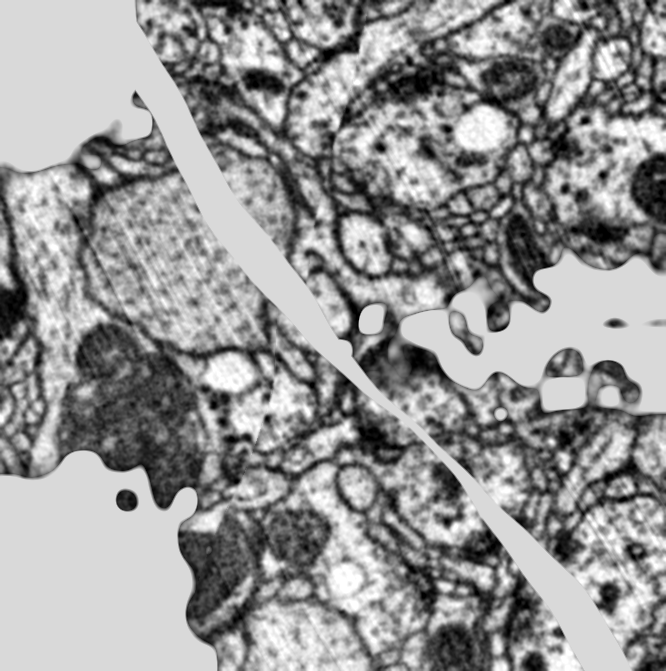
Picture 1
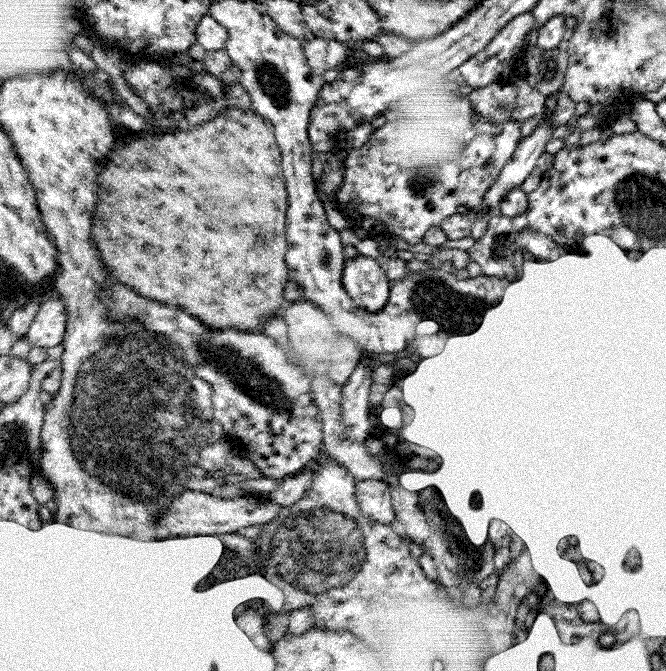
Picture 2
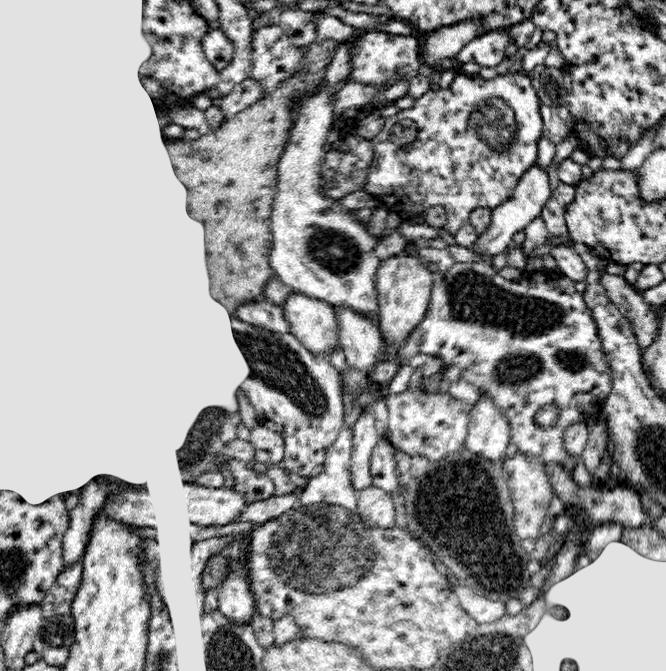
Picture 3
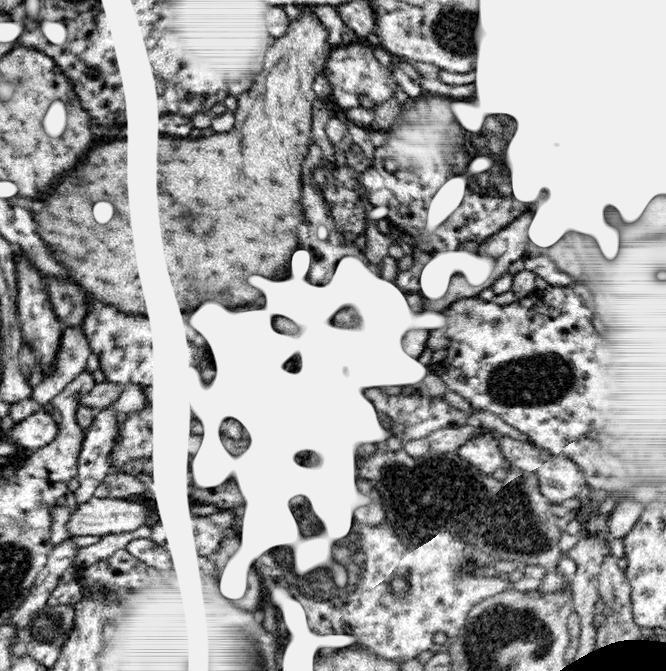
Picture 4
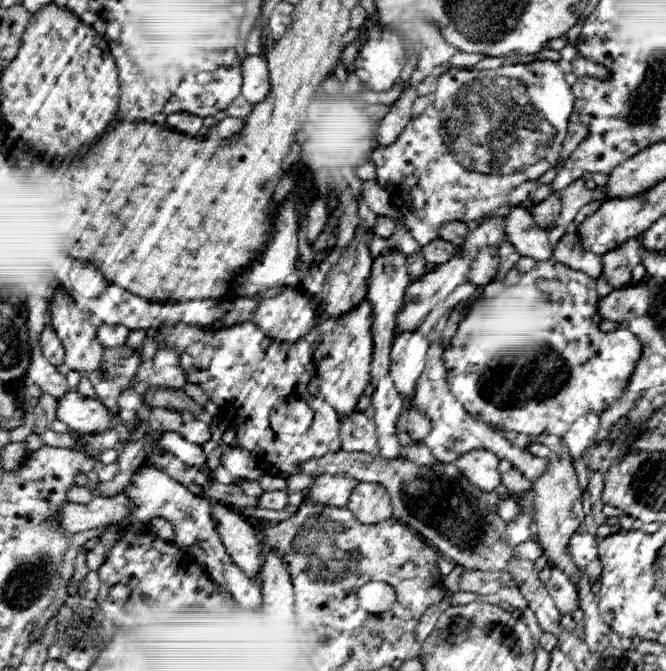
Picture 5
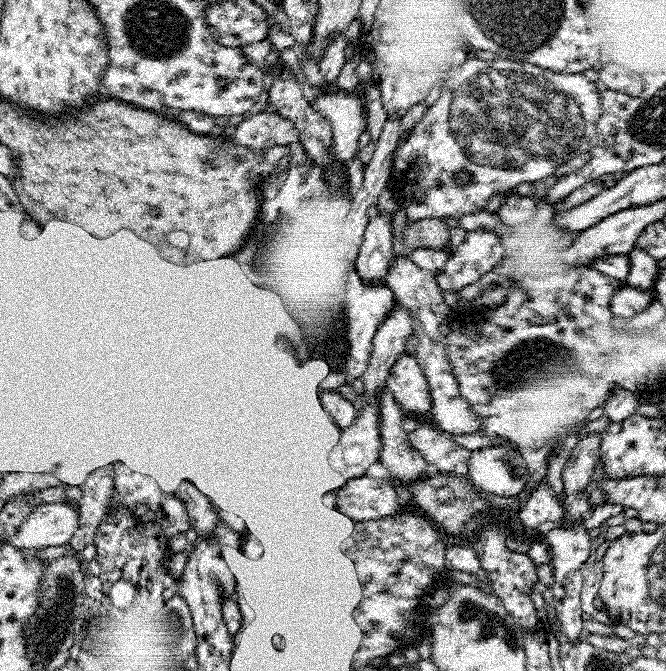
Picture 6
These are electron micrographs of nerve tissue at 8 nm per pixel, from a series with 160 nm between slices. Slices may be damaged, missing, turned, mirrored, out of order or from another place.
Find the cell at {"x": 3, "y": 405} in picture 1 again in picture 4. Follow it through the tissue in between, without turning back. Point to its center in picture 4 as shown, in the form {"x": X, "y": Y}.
{"x": 39, "y": 431}

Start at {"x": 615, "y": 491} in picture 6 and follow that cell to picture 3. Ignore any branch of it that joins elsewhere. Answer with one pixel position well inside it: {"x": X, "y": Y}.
{"x": 651, "y": 441}

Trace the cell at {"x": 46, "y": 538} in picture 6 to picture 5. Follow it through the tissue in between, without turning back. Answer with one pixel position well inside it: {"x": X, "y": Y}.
{"x": 76, "y": 518}

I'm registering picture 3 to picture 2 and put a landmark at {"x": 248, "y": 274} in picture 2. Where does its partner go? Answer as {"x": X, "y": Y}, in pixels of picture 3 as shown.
{"x": 232, "y": 273}

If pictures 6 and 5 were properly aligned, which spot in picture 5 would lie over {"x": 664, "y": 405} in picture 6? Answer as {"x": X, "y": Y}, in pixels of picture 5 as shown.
{"x": 633, "y": 415}

